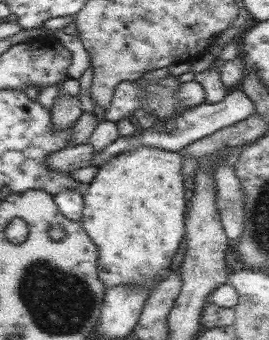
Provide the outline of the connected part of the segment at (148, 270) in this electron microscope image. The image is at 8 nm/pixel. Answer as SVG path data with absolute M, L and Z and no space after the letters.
M136 146L108 159L89 183L83 195L84 209L80 222L98 248L98 278L106 287L146 284L153 288L170 271L172 258L185 235L183 156L182 152L156 146Z

